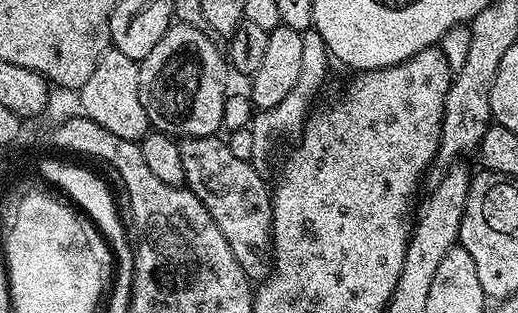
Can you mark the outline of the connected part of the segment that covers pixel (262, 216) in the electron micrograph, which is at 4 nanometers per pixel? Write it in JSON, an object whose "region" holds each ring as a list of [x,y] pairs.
{"region":[[[222,136],[184,137],[179,141],[181,164],[185,166],[185,185],[209,211],[213,223],[225,235],[247,279],[253,283],[266,280],[271,263],[271,195],[258,168],[251,161],[237,159]]]}

